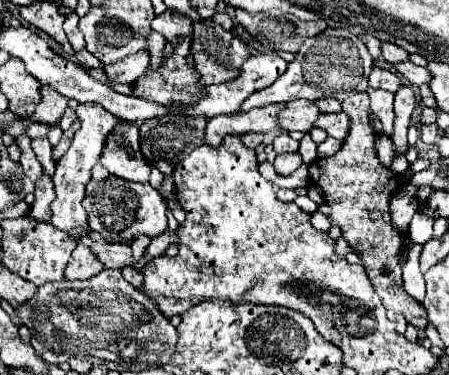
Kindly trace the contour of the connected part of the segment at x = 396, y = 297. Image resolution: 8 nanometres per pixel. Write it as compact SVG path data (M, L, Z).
M355 93L343 99L341 111L349 115L349 133L343 141L343 147L325 159L317 159L309 165L311 181L317 183L325 191L325 203L333 209L329 217L333 225L343 229L343 239L355 249L355 253L363 259L363 267L373 283L375 291L381 295L385 305L399 307L417 307L413 299L403 291L401 281L401 265L397 255L405 247L403 235L391 227L391 213L389 213L389 199L401 187L399 177L381 165L375 153L375 131L369 121L369 97L367 93Z

